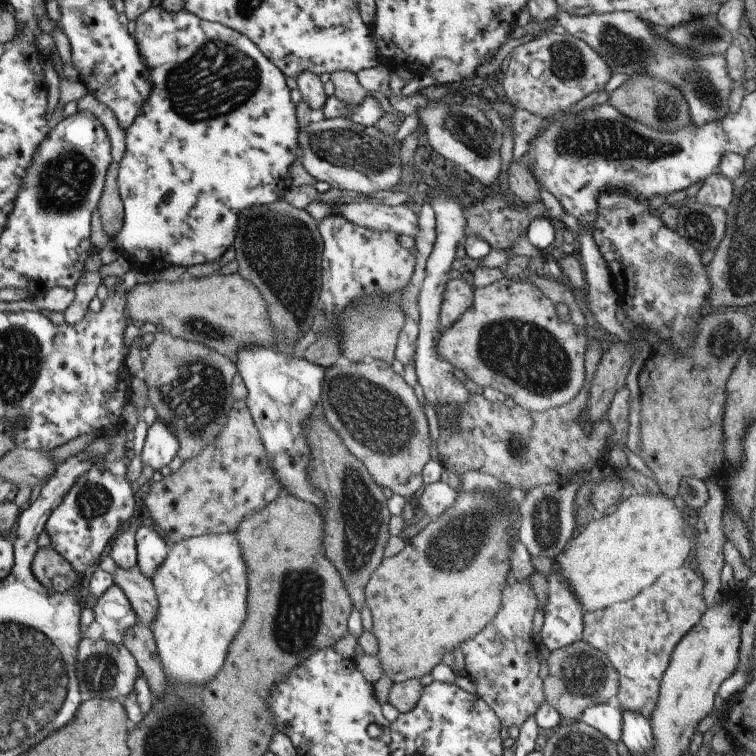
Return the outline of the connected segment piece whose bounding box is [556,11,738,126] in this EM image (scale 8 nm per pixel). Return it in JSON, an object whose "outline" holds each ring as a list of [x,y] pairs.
{"outline":[[[570,11],[558,12],[556,19],[566,34],[583,40],[591,46],[611,68],[613,74],[655,75],[674,85],[686,99],[692,125],[705,125],[730,113],[728,98],[738,86],[731,79],[725,55],[695,54],[692,49],[679,49],[659,34],[654,34],[649,24],[632,11],[577,16]]]}

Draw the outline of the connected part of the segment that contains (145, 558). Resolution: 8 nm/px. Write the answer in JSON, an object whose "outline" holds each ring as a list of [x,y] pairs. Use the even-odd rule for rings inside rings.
{"outline":[[[141,526],[135,532],[137,548],[137,567],[140,572],[152,579],[157,568],[166,560],[168,548],[166,542],[156,530]]]}

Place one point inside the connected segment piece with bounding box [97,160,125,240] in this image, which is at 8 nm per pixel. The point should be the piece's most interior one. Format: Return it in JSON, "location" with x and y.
{"location":[111,209]}

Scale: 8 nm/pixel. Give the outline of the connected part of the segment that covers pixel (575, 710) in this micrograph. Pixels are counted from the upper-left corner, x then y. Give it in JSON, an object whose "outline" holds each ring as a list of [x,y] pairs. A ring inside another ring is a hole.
{"outline":[[[580,638],[551,652],[547,660],[549,672],[543,679],[543,693],[548,701],[560,713],[563,722],[578,721],[581,712],[590,705],[607,703],[619,691],[619,674],[610,659],[596,647]]]}

